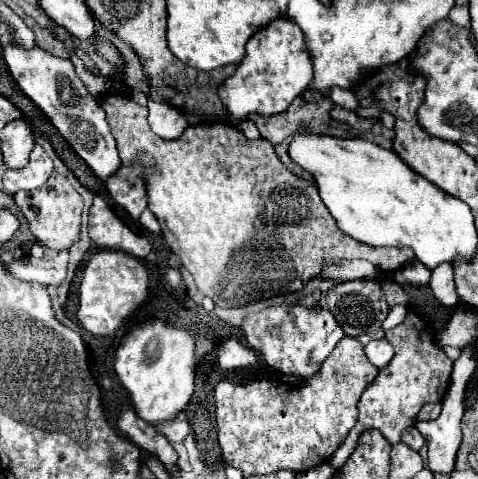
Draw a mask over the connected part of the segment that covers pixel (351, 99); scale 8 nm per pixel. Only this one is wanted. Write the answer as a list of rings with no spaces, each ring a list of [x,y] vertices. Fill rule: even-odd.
[[[333,86],[333,88],[329,90],[329,98],[331,98],[337,106],[345,106],[347,110],[357,110],[357,108],[359,108],[359,102],[357,102],[357,98],[355,98],[355,92],[351,92],[351,90],[343,90],[343,88]]]

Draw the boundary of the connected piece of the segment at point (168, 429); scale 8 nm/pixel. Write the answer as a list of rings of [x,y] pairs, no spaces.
[[[169,420],[169,422],[161,424],[159,430],[161,430],[161,434],[165,434],[165,438],[169,442],[175,444],[175,442],[183,442],[185,440],[185,436],[189,432],[189,424],[181,422],[181,420]]]

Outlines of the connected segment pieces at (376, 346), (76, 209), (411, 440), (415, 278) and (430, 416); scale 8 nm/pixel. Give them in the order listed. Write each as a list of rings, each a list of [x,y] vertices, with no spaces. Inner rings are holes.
[[[381,338],[381,340],[371,340],[367,346],[365,346],[365,354],[369,358],[371,364],[375,364],[377,368],[383,368],[391,362],[393,358],[393,346]]]
[[[53,174],[45,186],[39,190],[31,190],[25,194],[15,194],[15,204],[27,218],[31,232],[39,242],[43,242],[51,250],[65,250],[71,248],[73,242],[79,236],[79,226],[81,226],[81,212],[83,212],[83,198],[81,194],[69,184],[65,176]]]
[[[409,428],[407,432],[403,432],[403,438],[401,438],[407,446],[411,446],[413,450],[421,450],[421,446],[425,444],[425,440],[423,440],[423,436],[419,434],[419,430],[417,428]]]
[[[413,260],[395,272],[395,282],[399,282],[399,284],[429,284],[429,276],[431,276],[431,270],[425,268],[425,264]]]
[[[425,404],[421,408],[421,412],[417,414],[417,418],[419,420],[435,420],[439,416],[439,412],[441,412],[441,404]]]

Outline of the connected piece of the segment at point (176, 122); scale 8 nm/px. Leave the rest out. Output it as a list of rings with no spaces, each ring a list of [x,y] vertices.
[[[149,100],[149,124],[151,124],[151,130],[165,138],[165,140],[173,140],[173,138],[179,138],[183,134],[183,130],[189,126],[187,122],[187,116],[175,108],[175,106],[169,106],[165,102],[153,102]]]

